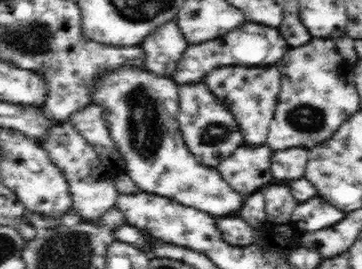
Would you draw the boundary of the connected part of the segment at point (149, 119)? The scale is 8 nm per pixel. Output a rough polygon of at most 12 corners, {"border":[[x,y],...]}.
{"border":[[122,65],[91,94],[143,192],[253,244],[243,197],[186,146],[179,87]]}

